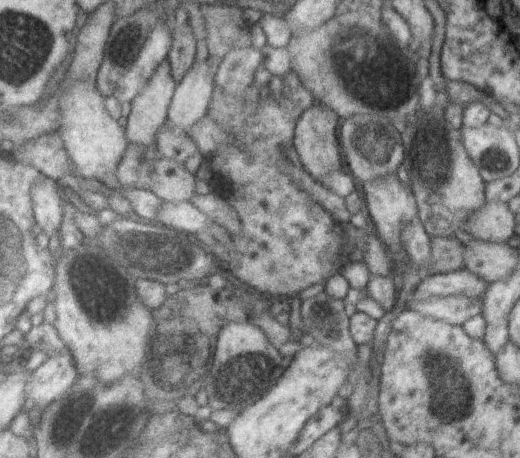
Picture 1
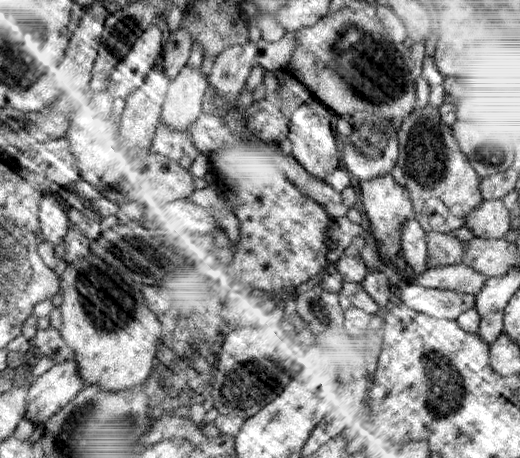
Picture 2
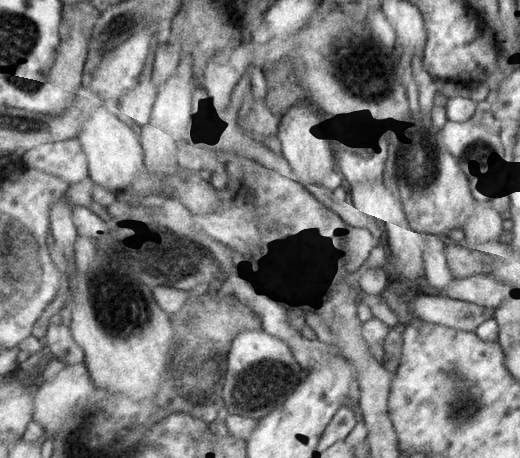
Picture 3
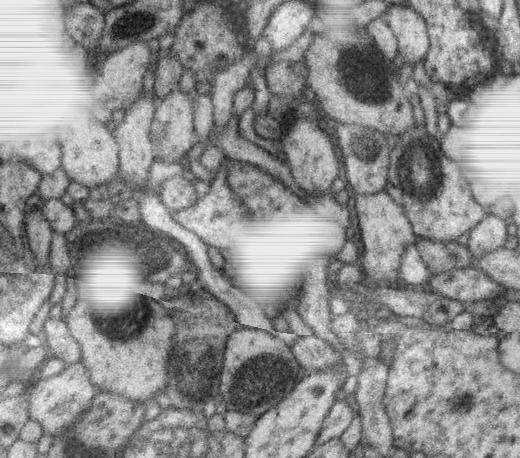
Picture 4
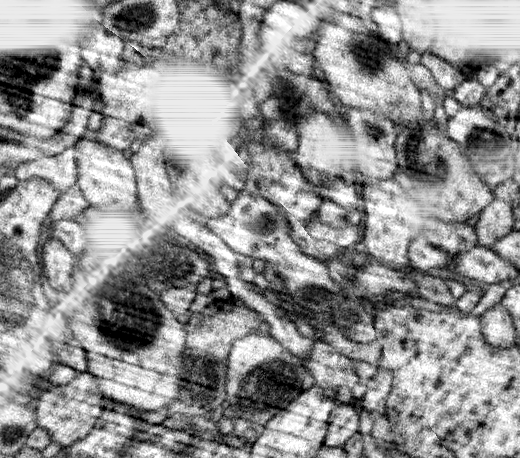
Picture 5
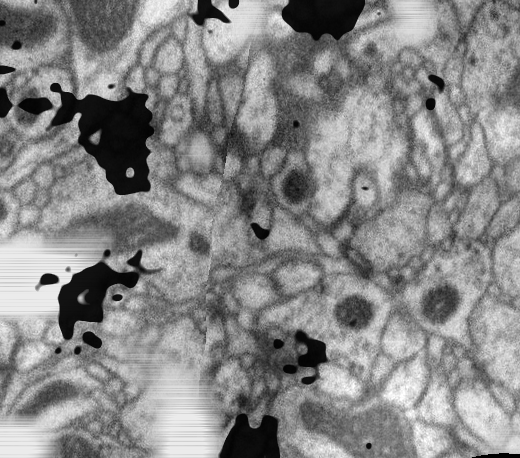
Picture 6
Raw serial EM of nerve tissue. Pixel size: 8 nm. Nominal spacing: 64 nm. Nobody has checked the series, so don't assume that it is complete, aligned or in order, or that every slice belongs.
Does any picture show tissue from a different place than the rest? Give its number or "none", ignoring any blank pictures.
6

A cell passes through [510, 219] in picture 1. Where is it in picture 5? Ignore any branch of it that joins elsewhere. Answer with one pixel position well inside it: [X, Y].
[496, 221]

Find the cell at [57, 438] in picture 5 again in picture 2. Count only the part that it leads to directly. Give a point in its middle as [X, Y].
[49, 393]

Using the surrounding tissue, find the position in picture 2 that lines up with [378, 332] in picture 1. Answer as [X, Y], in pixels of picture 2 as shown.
[373, 327]

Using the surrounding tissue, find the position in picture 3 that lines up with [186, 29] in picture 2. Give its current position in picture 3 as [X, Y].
[176, 29]

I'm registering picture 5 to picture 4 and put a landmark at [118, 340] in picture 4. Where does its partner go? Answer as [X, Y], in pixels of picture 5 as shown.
[124, 345]

